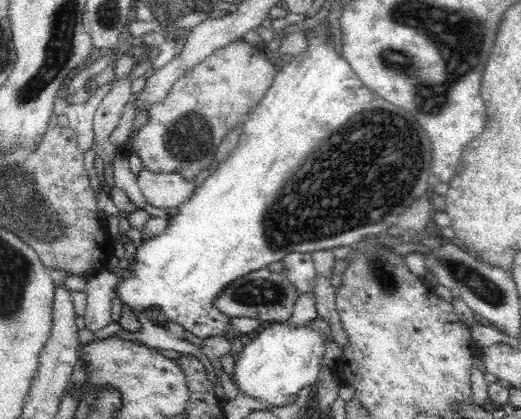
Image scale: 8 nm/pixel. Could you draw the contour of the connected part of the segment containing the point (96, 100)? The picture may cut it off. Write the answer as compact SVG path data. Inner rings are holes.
M111 83L102 85L94 93L94 96L89 97L84 104L68 104L66 100L59 97L56 98L56 115L68 118L69 126L77 134L77 145L82 154L90 152L94 148L94 114L106 97L106 94L108 94L110 87Z

